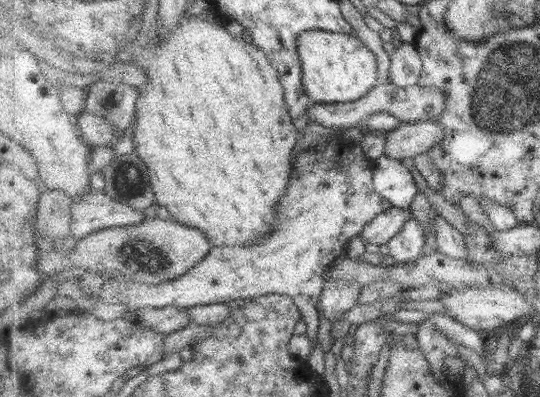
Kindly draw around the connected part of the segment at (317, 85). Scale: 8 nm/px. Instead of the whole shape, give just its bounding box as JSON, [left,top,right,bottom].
[297,30,379,103]

